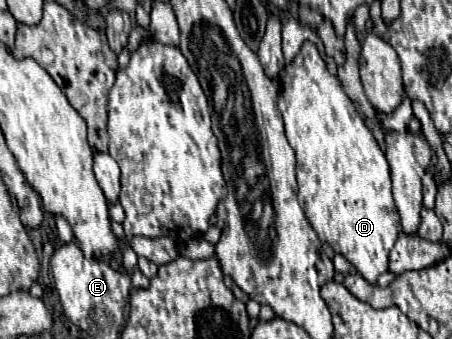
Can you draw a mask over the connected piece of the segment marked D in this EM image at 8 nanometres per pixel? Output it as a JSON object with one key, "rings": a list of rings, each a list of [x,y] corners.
{"rings":[[[305,41],[299,55],[287,67],[279,95],[279,111],[285,121],[285,133],[289,145],[297,155],[297,181],[299,199],[311,227],[321,241],[329,243],[335,253],[343,255],[371,285],[377,285],[377,277],[389,269],[389,251],[397,237],[403,233],[401,219],[391,195],[391,173],[383,149],[375,141],[373,133],[363,123],[353,101],[343,91],[337,77],[327,71],[317,47]]]}

